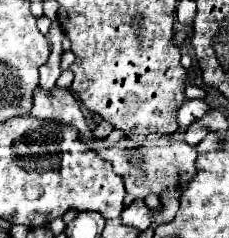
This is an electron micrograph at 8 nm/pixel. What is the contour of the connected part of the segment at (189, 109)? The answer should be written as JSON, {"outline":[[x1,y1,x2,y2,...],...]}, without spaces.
{"outline":[[185,100,183,106,177,110,179,130,185,132,187,126,189,126,191,122,195,122,197,118,201,118,207,110,209,110,209,104,205,104,203,100]]}

